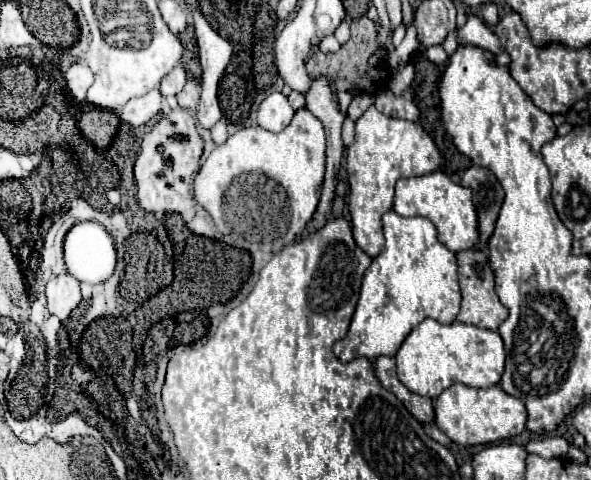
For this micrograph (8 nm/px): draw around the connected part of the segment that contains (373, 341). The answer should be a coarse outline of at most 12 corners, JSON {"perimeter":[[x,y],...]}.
{"perimeter":[[382,217],[340,361],[394,357],[460,311],[456,253],[426,217]]}

